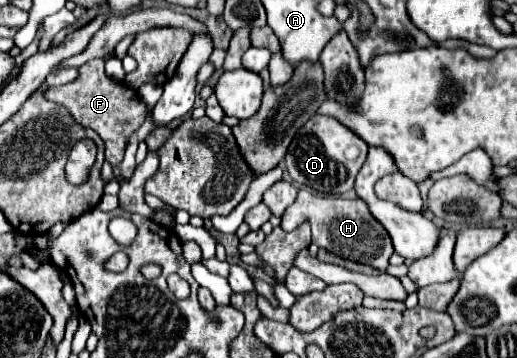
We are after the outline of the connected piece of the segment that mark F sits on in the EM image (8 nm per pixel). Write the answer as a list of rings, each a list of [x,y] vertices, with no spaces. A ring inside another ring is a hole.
[[[103,58],[89,60],[85,66],[79,68],[77,80],[69,82],[65,86],[47,88],[43,92],[43,96],[59,106],[65,106],[77,124],[99,132],[99,136],[105,142],[105,160],[113,168],[117,168],[121,164],[129,136],[143,124],[143,120],[149,114],[149,108],[145,106],[145,102],[141,102],[141,98],[137,96],[137,92],[133,88],[125,86],[123,82],[113,82],[111,78],[107,78]],[[105,128],[107,128],[107,134],[105,134]]]

